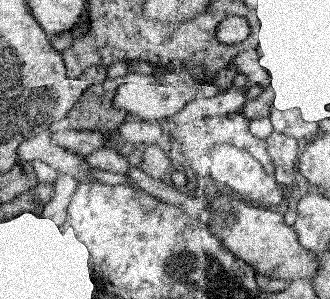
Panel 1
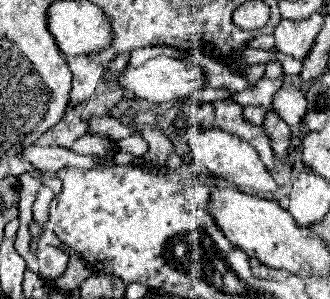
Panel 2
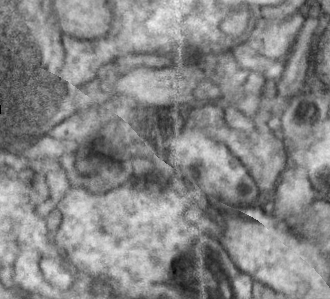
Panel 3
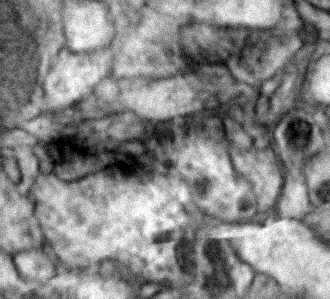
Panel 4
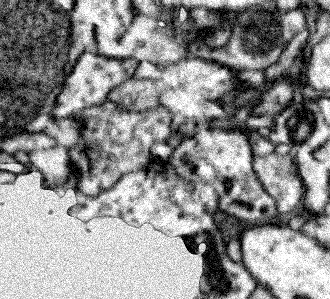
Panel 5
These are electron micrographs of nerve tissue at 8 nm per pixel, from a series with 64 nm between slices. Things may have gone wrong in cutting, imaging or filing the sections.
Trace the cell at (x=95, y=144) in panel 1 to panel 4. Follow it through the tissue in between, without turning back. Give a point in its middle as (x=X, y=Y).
(x=9, y=138)

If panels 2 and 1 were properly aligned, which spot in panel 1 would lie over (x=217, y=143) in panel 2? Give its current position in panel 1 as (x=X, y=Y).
(x=222, y=156)

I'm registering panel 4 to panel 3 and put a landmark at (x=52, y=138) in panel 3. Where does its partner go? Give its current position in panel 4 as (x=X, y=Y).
(x=25, y=131)

